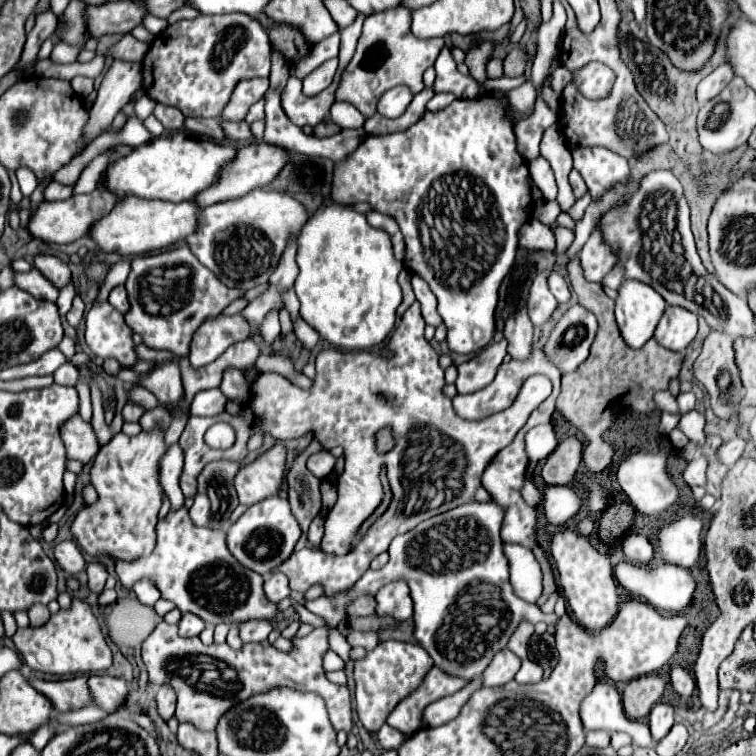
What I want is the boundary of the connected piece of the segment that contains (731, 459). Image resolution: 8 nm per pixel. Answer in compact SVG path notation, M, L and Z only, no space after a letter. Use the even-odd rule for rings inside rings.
M739 437L723 443L723 445L719 447L719 461L723 461L725 465L731 467L731 465L743 455L743 447L745 447L745 443L743 443L743 439L739 439Z

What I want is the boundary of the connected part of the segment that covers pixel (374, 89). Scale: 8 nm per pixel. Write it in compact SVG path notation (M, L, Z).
M395 7L365 17L363 33L353 59L341 75L335 101L347 101L355 105L365 115L365 119L373 117L377 113L377 101L387 89L397 85L407 85L413 93L423 89L423 73L427 67L435 65L437 53L441 53L443 45L443 39L415 37L411 33L411 13L405 7Z

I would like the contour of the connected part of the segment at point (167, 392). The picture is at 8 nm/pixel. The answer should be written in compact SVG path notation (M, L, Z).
M167 363L167 365L157 365L153 367L149 373L139 375L134 371L120 370L114 377L122 381L132 382L134 384L143 385L145 389L149 389L157 401L161 405L171 405L171 403L181 403L185 399L185 391L183 391L183 381L181 381L181 371L175 363Z

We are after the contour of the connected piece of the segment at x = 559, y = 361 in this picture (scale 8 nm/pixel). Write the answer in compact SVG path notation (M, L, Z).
M573 305L563 313L561 321L551 331L547 343L543 345L543 353L545 353L545 357L549 357L553 361L553 365L557 365L557 369L561 373L573 373L589 357L589 347L593 343L595 331L597 331L595 315L587 309L583 309L581 305Z

